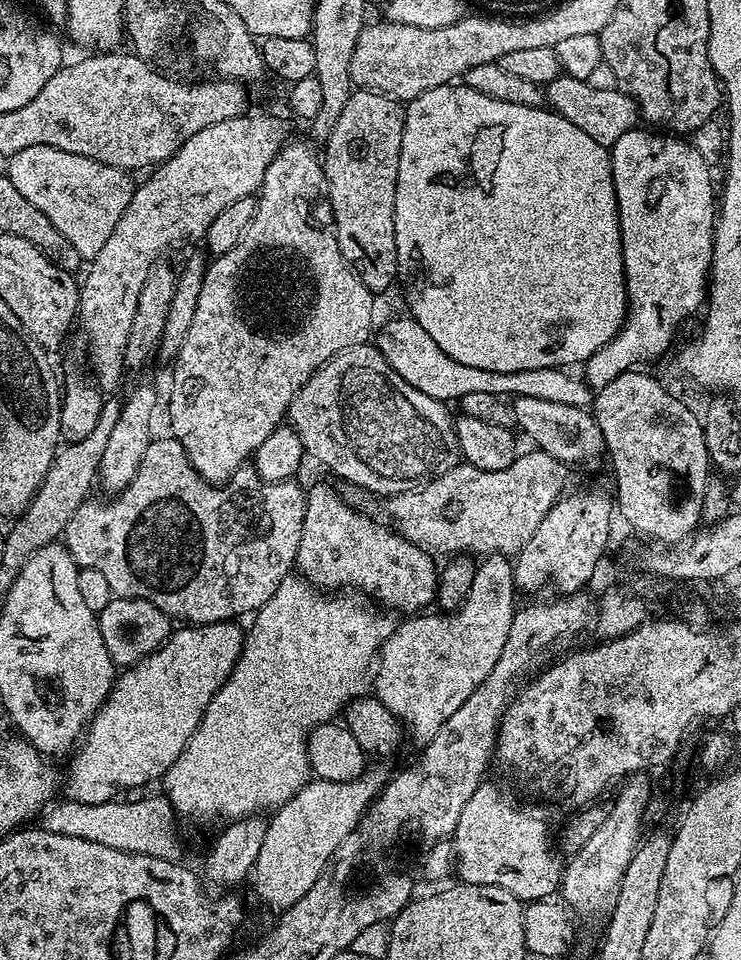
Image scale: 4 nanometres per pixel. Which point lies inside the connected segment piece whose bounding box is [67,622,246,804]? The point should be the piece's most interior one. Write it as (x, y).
(144, 725)

